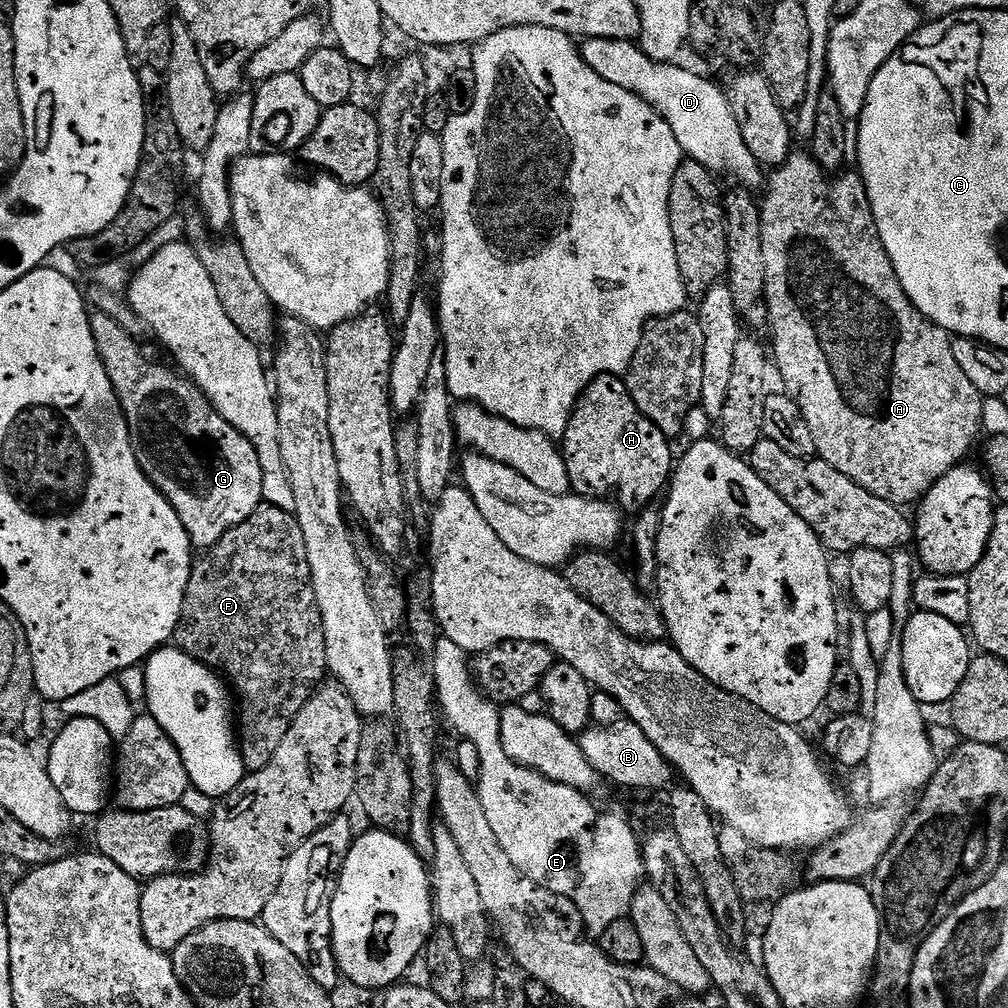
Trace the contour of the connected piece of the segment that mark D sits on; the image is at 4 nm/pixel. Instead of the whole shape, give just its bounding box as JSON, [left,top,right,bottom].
[579,38,765,190]

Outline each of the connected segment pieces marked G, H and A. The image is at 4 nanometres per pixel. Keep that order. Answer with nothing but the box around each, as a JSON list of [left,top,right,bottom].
[[90,311,263,549],[562,375,674,514],[760,151,985,502]]

